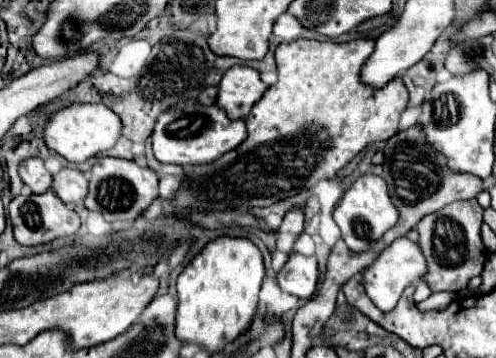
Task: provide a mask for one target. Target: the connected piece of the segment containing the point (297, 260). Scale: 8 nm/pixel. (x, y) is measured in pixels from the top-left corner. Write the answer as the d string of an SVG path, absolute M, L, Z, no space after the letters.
M293 252L285 266L277 274L281 290L309 300L317 288L317 260L315 256L303 256Z

